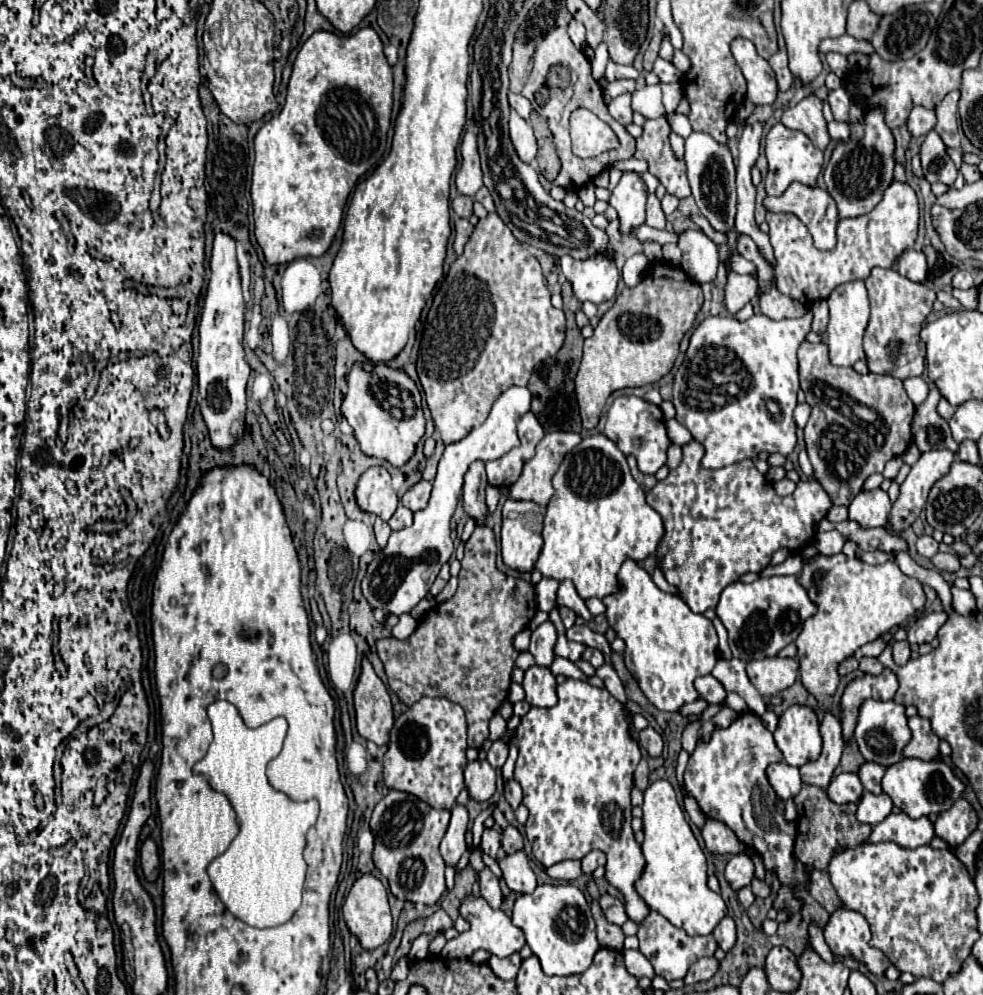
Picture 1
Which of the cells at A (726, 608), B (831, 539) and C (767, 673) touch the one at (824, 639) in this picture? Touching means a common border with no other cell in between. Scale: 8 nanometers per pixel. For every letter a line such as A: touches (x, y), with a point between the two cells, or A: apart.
A: touches (812, 600)
B: touches (830, 555)
C: touches (798, 668)

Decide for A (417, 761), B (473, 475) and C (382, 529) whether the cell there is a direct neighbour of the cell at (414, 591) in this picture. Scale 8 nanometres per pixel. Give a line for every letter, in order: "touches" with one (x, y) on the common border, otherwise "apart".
A: apart
B: touches (465, 474)
C: touches (387, 540)

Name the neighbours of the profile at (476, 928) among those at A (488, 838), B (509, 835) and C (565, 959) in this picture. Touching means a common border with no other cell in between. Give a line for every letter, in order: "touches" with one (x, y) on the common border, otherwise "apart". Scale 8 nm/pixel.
A: apart
B: apart
C: touches (519, 929)

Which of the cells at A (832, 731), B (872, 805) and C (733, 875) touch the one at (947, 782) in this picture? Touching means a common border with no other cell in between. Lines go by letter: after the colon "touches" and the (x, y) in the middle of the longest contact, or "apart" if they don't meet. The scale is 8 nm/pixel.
A: apart
B: touches (889, 797)
C: apart

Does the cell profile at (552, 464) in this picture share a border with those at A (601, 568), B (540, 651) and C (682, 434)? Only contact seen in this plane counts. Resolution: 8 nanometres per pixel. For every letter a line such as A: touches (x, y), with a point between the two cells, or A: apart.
A: touches (557, 470)
B: apart
C: apart

